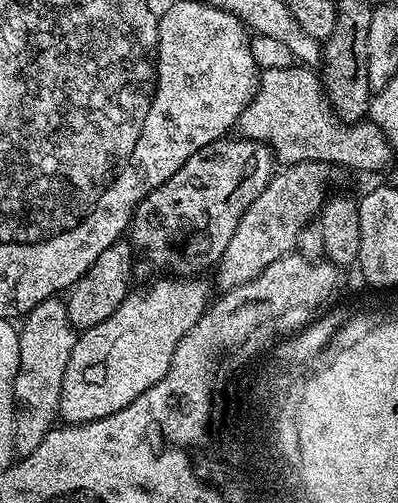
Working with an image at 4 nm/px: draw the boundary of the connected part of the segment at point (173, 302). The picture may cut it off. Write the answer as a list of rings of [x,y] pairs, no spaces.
[[[171,276],[175,277],[163,277],[140,293],[128,292],[121,307],[117,307],[117,311],[113,311],[113,315],[109,315],[105,323],[97,323],[97,327],[89,327],[76,336],[69,363],[65,367],[59,400],[59,417],[66,424],[84,425],[86,421],[105,419],[105,415],[113,415],[129,407],[129,403],[133,403],[137,395],[149,391],[149,387],[156,385],[165,375],[165,371],[169,371],[169,363],[173,359],[173,351],[177,351],[177,343],[181,343],[189,327],[193,327],[193,323],[201,319],[212,296],[211,289],[202,281],[202,276]]]

